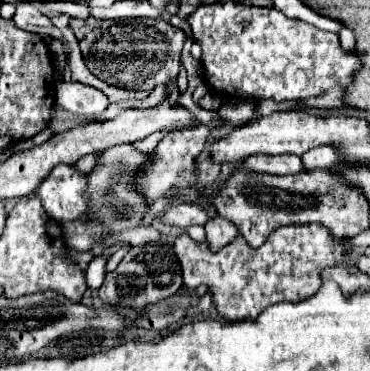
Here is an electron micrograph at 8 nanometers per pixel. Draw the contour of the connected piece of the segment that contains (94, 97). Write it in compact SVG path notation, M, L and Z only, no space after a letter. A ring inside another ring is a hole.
M59 81L55 101L59 107L81 115L101 115L109 105L101 91L77 81Z

